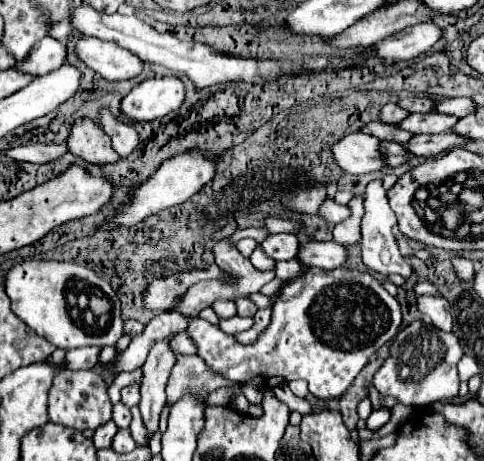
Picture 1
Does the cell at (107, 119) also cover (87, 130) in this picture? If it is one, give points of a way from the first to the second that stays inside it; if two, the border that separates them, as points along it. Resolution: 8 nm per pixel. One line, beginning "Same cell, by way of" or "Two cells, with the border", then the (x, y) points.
Two cells, with the border (101, 126), (102, 130), (104, 130), (104, 132), (107, 133), (107, 135), (111, 138), (113, 149), (120, 155), (120, 158)

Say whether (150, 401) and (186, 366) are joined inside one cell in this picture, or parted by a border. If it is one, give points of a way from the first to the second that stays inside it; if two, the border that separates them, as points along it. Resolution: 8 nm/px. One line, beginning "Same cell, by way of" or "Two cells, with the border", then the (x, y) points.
Two cells, with the border (166, 404), (167, 396), (165, 393), (165, 389), (172, 368), (175, 366), (176, 356)

